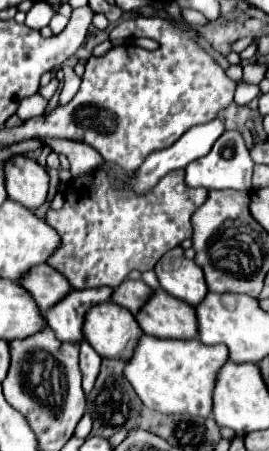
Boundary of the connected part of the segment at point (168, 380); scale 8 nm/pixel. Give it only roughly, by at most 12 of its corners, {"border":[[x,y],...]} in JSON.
{"border":[[142,335],[124,367],[148,409],[212,413],[226,345]]}

